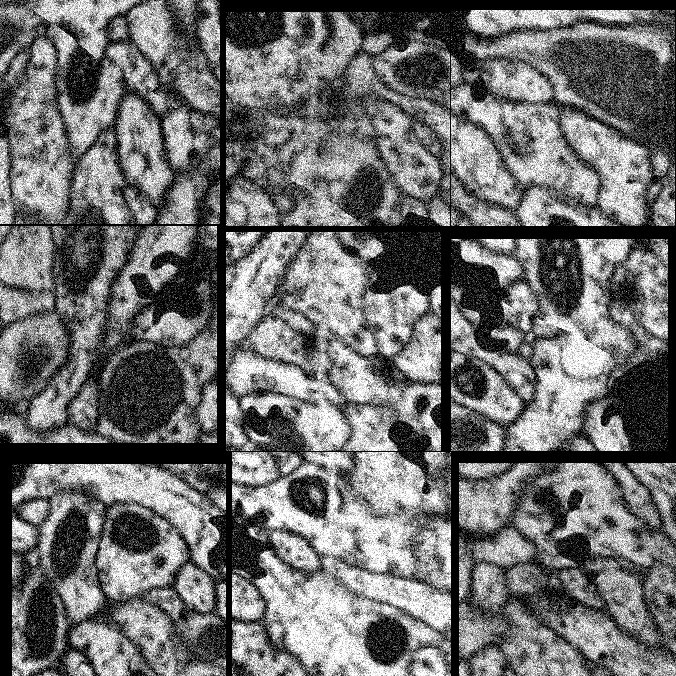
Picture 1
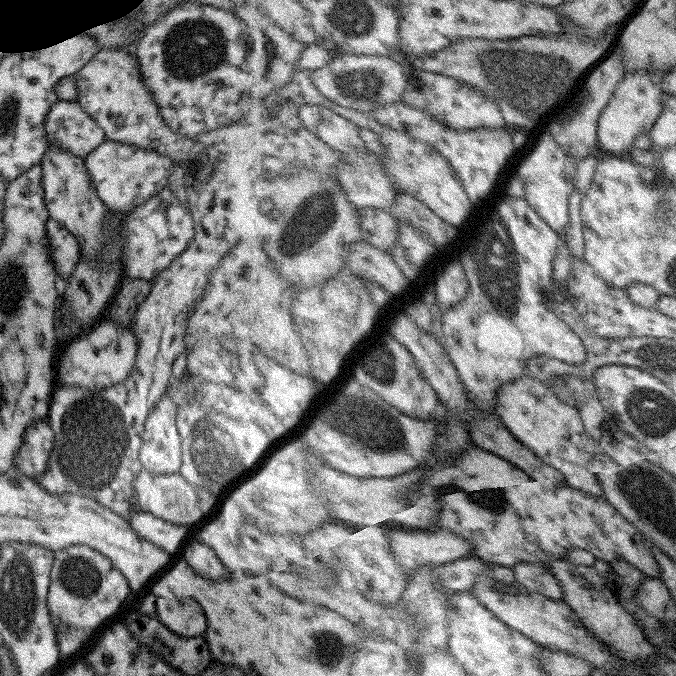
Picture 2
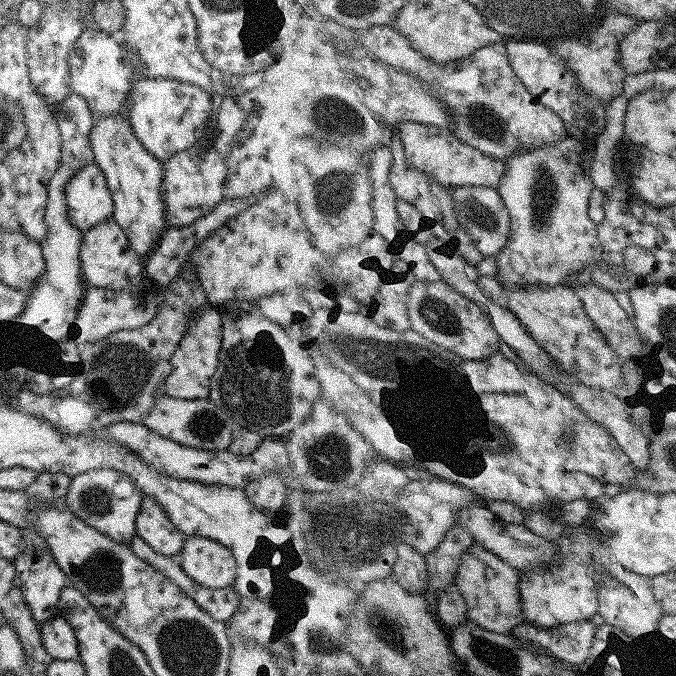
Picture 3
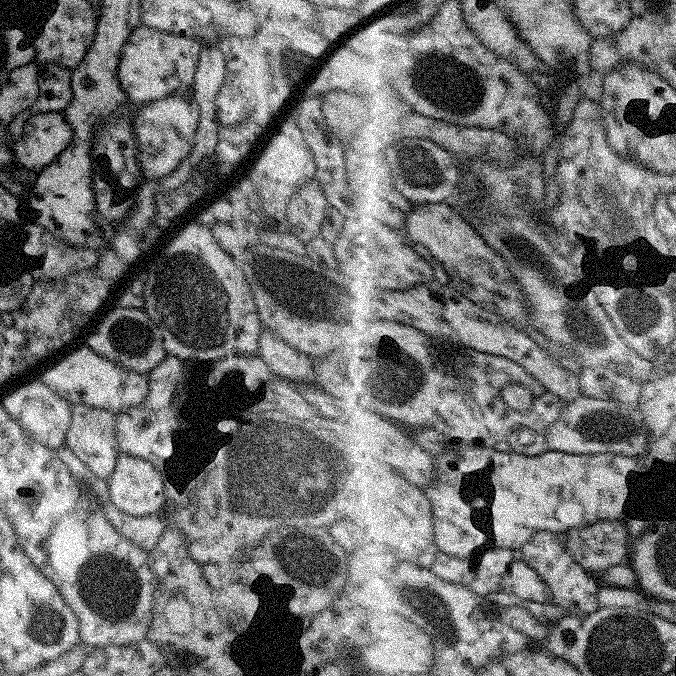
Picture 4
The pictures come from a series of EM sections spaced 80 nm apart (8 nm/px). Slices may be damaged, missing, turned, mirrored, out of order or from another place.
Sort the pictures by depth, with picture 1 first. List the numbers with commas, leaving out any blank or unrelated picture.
1, 2, 3, 4

